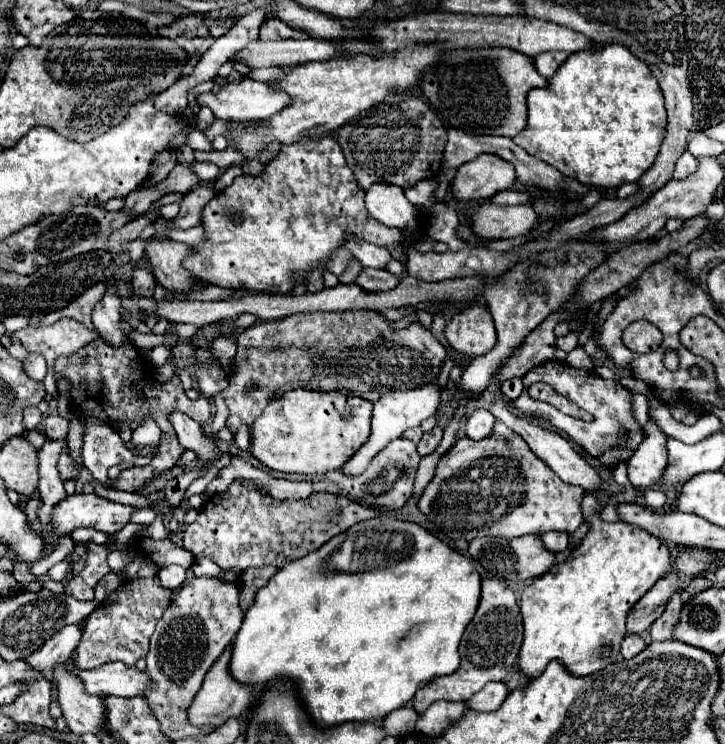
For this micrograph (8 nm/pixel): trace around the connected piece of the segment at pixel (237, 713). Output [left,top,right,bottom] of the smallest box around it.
[188,647,252,727]

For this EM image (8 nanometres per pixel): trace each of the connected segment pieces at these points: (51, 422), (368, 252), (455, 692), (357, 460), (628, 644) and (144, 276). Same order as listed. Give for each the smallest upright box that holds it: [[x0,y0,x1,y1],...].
[[44,415,68,439],[346,237,392,269],[414,579,522,715],[344,381,440,475],[622,635,646,659],[132,267,156,297]]

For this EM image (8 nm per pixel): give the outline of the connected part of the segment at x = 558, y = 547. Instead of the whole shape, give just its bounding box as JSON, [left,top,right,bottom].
[540,533,568,553]

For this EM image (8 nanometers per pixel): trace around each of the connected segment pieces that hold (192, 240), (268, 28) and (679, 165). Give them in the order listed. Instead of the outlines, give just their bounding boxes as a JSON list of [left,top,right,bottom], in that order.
[[168,227,206,247],[260,17,308,39],[674,151,698,179]]

